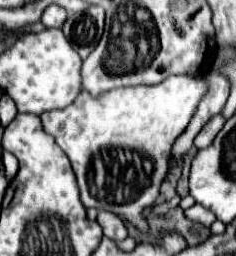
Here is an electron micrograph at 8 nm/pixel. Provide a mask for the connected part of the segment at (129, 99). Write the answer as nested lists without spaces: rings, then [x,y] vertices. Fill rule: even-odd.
[[[170,76],[156,86],[116,88],[102,98],[92,98],[90,94],[80,92],[68,108],[44,112],[42,126],[50,136],[54,136],[56,144],[70,158],[82,204],[86,208],[108,210],[122,216],[142,234],[150,234],[150,226],[142,212],[158,198],[160,184],[170,168],[172,142],[190,124],[206,92],[208,80],[204,76]],[[110,148],[130,150],[138,158],[136,168],[128,168],[130,180],[96,180],[94,160],[98,154],[102,154],[102,150],[108,152]]]

